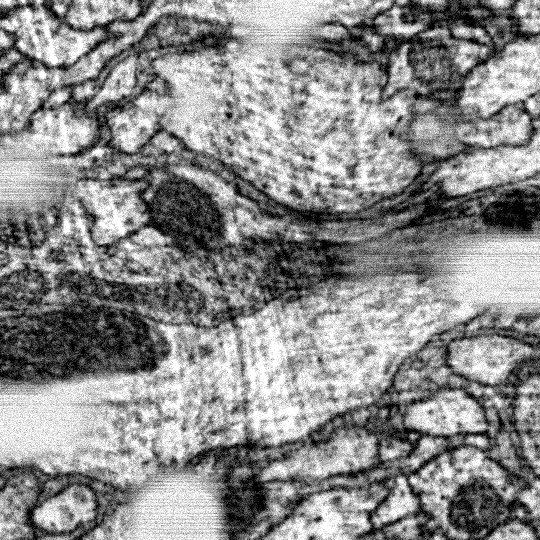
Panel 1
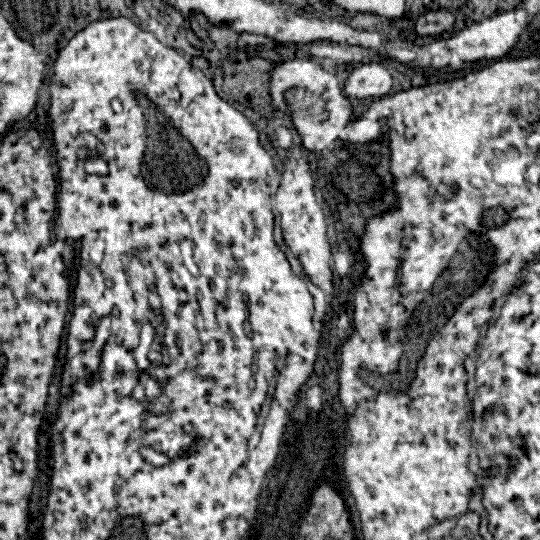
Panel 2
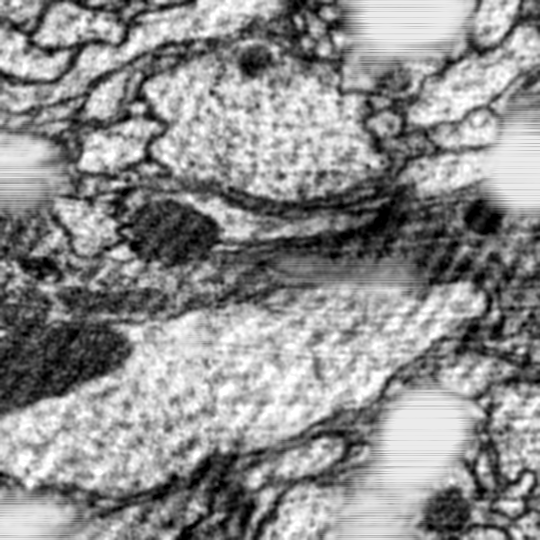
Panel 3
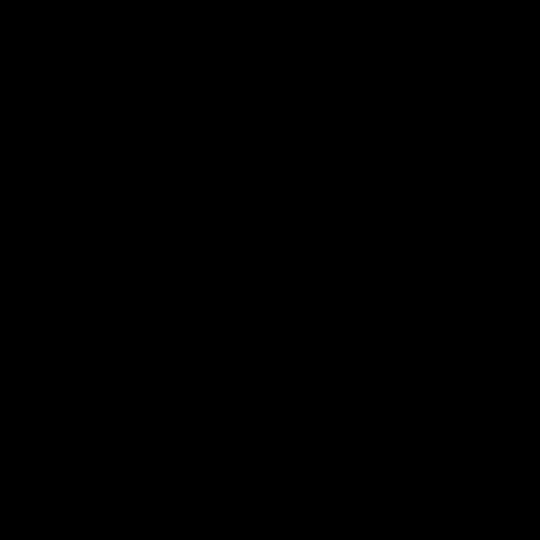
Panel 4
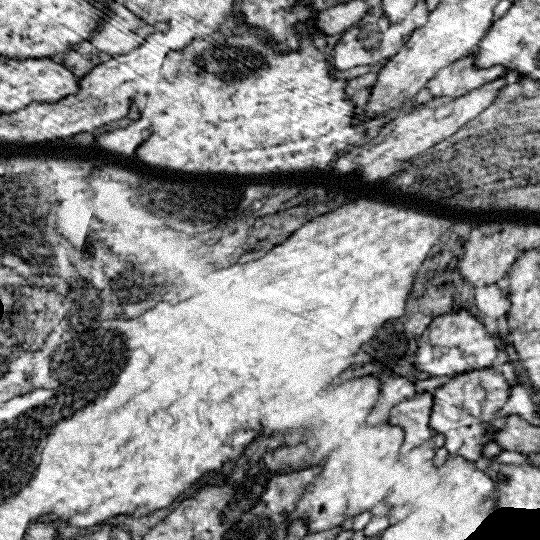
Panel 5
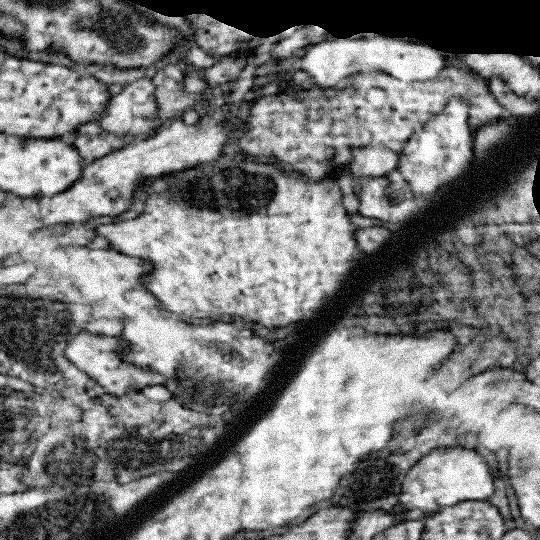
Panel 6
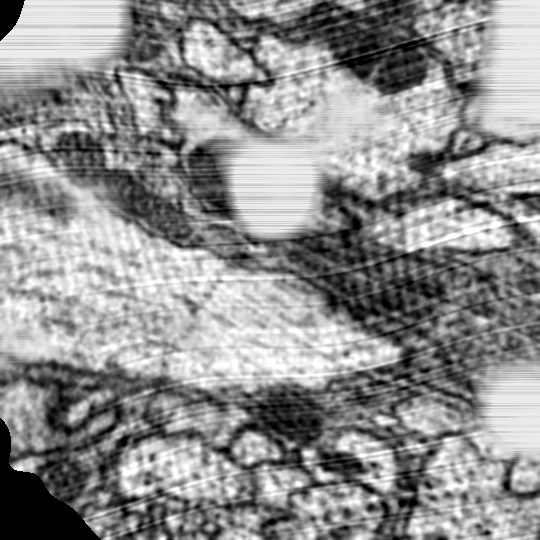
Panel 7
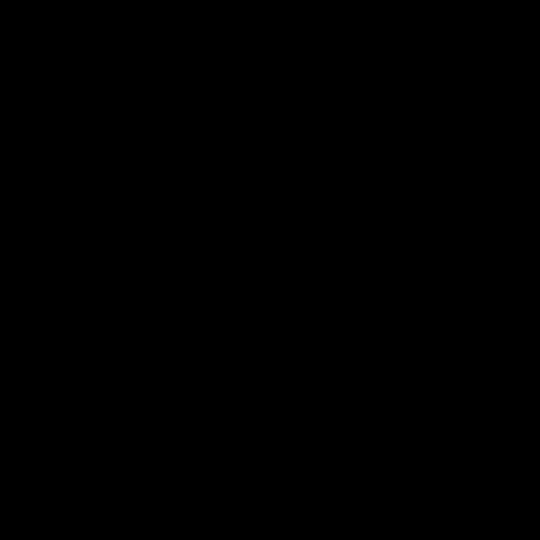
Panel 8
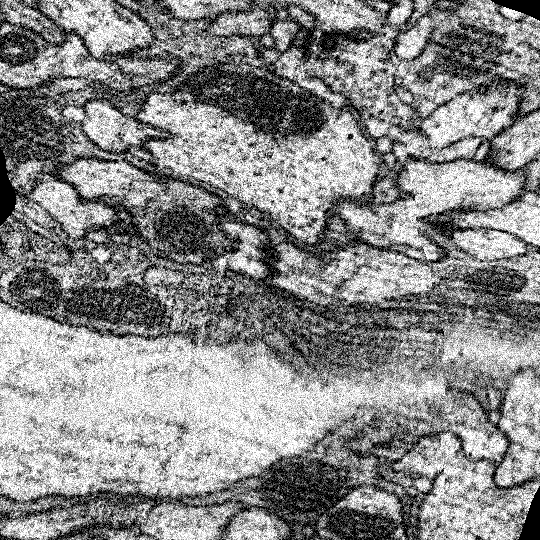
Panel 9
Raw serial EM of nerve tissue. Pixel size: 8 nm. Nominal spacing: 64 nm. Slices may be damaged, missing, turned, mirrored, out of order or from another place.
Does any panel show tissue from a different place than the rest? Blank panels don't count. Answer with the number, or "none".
2

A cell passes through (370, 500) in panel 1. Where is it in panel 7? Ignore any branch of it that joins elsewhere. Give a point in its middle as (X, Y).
(184, 470)

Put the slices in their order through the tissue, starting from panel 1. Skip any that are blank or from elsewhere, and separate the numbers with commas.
1, 3, 5, 6, 7, 9

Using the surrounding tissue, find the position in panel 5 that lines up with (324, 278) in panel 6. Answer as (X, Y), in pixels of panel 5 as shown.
(313, 135)

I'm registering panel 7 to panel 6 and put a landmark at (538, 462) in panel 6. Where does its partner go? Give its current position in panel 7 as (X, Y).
(453, 493)

